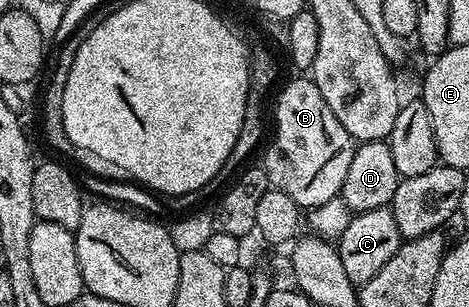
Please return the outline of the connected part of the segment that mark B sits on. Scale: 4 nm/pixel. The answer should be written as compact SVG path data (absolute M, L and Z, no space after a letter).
M313 79L290 80L284 84L278 96L278 109L274 112L278 133L270 145L265 145L264 167L271 185L288 194L299 208L319 208L324 202L339 199L356 141L344 126L340 126Z

